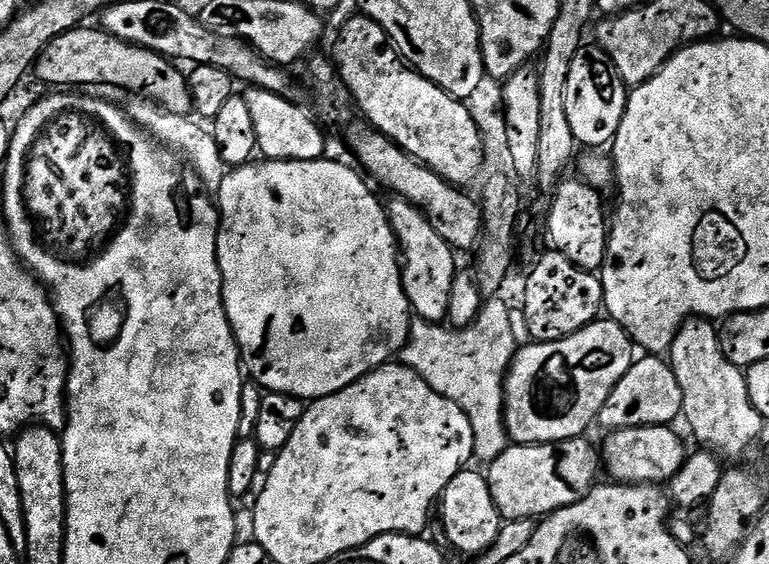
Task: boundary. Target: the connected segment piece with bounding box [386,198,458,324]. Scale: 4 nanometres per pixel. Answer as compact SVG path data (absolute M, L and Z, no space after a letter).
M399 198L387 201L388 221L396 235L399 255L402 257L400 277L404 293L413 313L419 319L439 324L447 321L450 306L450 286L458 271L457 253L448 245L446 238L430 226L430 222L410 202Z

